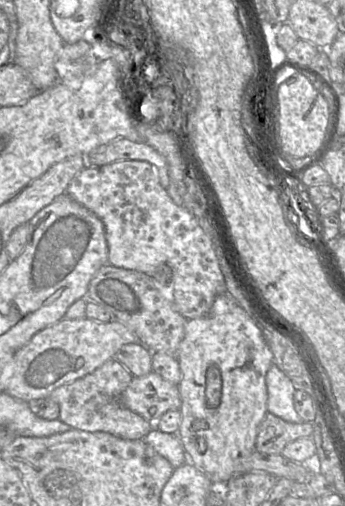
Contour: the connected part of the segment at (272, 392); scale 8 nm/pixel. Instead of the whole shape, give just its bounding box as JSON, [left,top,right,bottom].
[265,363,302,423]

